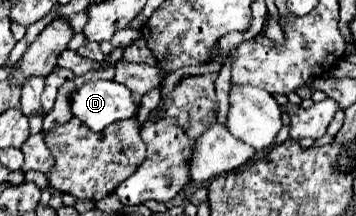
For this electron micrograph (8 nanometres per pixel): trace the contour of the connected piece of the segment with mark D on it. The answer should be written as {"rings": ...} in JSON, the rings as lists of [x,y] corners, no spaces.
{"rings":[[[111,80],[85,82],[69,96],[73,118],[81,120],[89,130],[101,132],[113,122],[131,118],[137,114],[131,92]]]}

